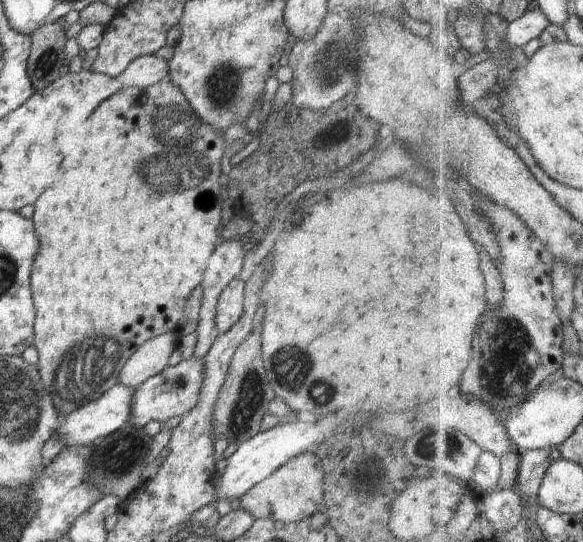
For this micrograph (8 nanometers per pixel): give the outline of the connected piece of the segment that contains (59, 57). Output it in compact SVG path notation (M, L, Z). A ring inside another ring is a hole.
M52 19L31 34L27 71L35 90L47 87L60 77L68 62L64 54L66 39L66 31Z

